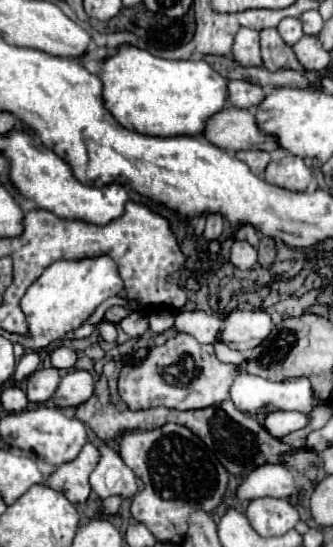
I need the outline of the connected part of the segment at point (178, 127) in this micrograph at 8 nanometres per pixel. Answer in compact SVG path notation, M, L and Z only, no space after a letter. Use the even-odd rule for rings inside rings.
M122 45L116 55L104 61L100 73L104 83L104 103L106 109L116 117L120 125L130 131L154 137L174 137L174 135L200 135L206 129L210 117L220 113L228 101L228 79L216 73L206 61L168 61L150 55L148 51L136 49L132 45Z

